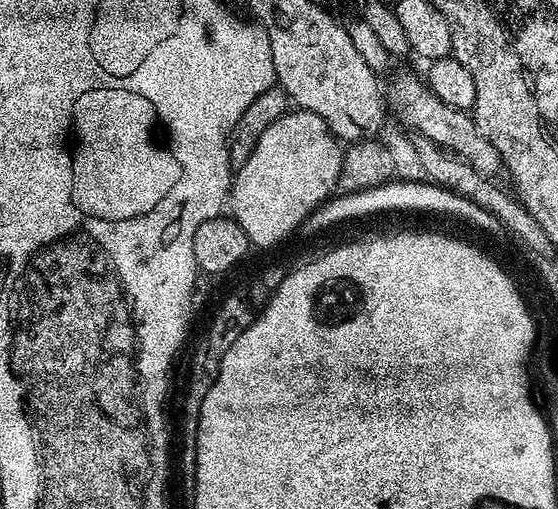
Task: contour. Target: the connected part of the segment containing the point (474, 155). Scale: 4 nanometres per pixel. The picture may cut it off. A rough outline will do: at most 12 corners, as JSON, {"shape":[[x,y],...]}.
{"shape":[[399,76],[396,115],[479,174],[500,153],[466,110],[441,102],[420,78]]}

